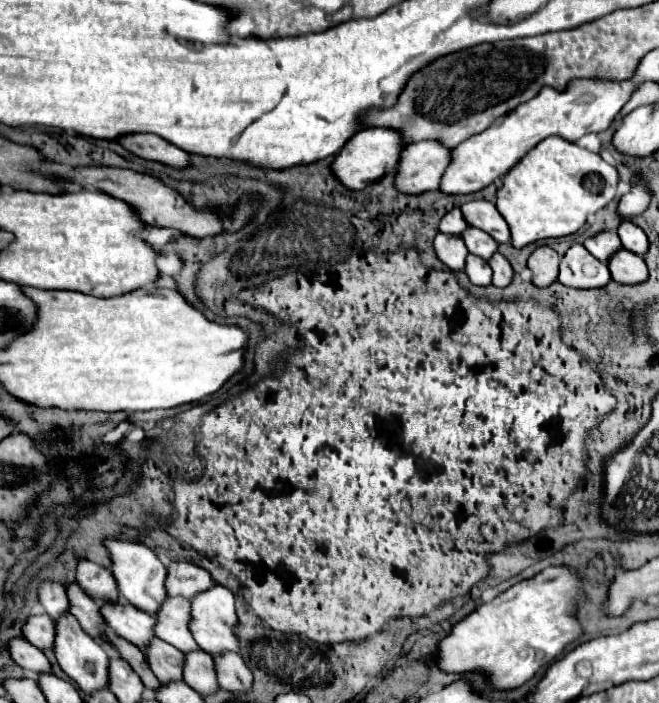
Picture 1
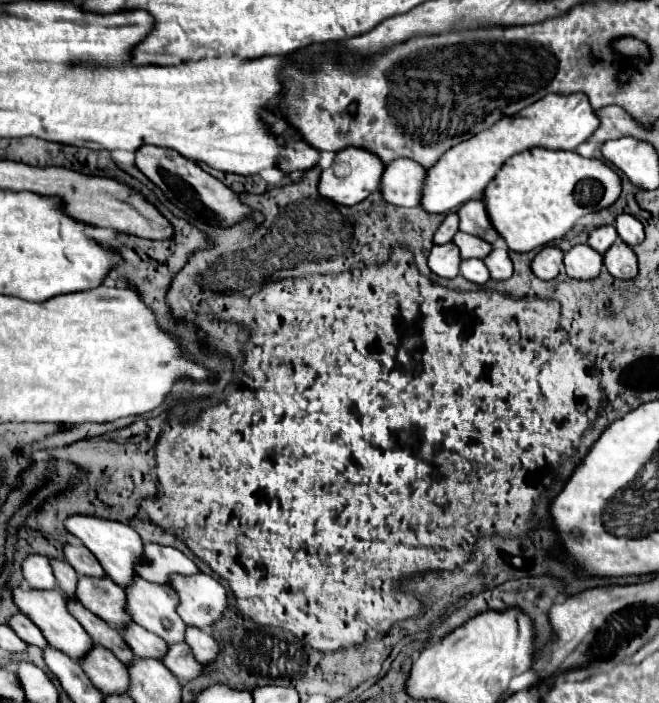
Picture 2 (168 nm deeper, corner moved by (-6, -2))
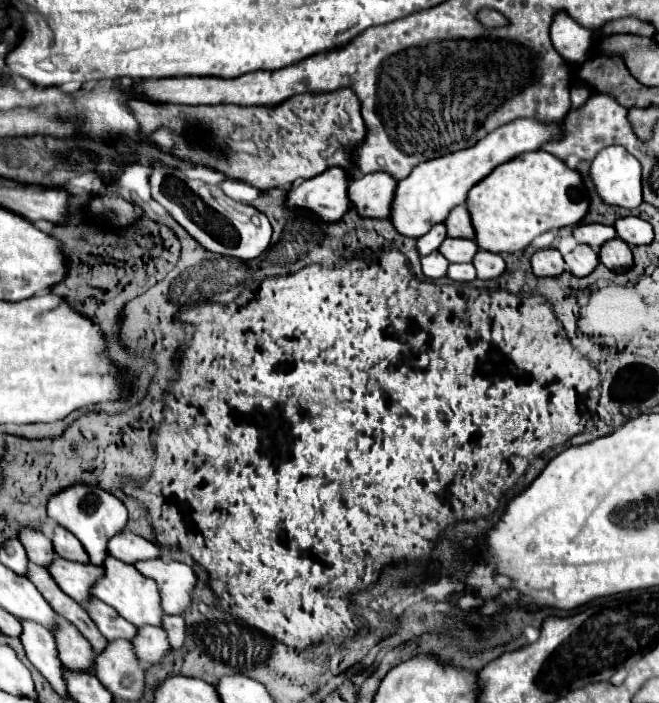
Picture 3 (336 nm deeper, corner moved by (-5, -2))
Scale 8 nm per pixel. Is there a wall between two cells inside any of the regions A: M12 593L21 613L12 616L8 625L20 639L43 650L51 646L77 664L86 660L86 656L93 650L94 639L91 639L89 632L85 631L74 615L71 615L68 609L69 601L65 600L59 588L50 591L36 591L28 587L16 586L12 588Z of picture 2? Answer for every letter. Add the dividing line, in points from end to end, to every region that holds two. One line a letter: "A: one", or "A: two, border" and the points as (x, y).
A: two, border (21, 613), (40, 630), (49, 645)

